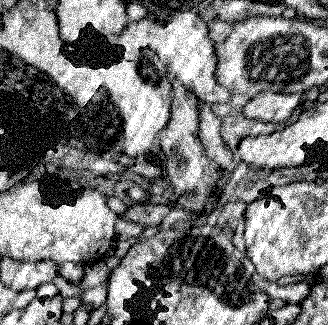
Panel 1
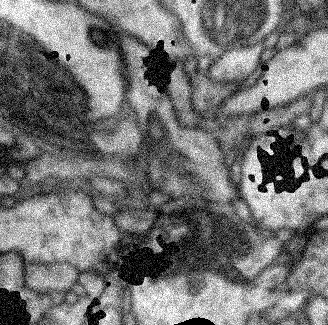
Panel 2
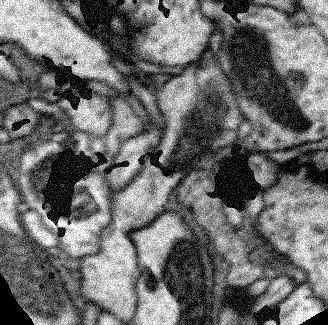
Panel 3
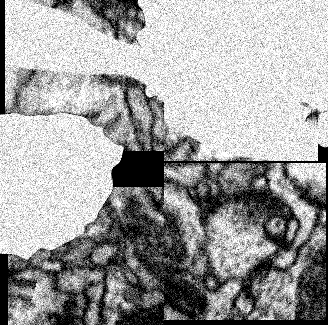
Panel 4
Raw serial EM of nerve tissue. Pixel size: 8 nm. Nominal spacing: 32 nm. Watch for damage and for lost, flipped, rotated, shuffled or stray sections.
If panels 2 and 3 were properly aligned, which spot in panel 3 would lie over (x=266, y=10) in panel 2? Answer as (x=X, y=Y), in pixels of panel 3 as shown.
(x=47, y=157)

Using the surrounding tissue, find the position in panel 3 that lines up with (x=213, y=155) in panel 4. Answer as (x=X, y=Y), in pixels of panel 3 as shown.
(x=98, y=64)

